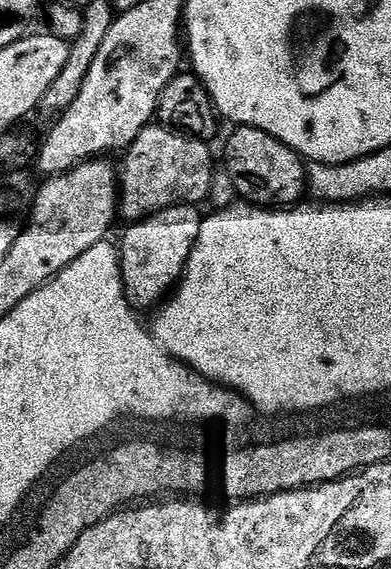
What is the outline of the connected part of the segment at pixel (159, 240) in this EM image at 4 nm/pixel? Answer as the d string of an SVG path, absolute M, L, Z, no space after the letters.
M178 206L166 208L154 215L148 216L130 225L128 232L123 236L123 244L119 248L119 266L123 270L123 287L127 299L136 309L154 309L178 285L183 277L183 271L187 265L187 259L192 246L197 242L201 215L199 208L195 206Z

